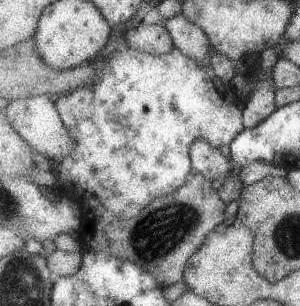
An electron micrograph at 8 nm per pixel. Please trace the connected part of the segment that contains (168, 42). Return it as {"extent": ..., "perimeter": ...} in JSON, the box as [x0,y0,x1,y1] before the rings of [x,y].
{"extent":[124,23,175,55],"perimeter":[[[140,23],[126,32],[124,40],[130,48],[153,53],[153,55],[167,55],[175,47],[165,23]]]}

